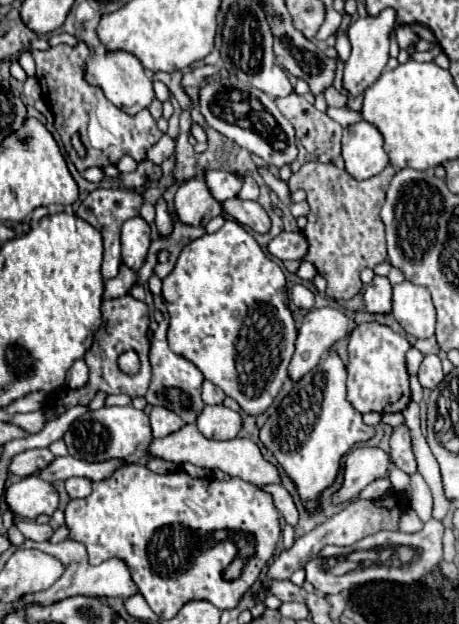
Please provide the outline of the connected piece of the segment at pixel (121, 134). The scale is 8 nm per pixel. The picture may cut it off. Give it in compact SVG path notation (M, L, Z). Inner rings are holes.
M82 41L76 47L56 45L56 47L50 47L48 51L32 51L36 61L36 77L40 79L40 85L42 85L42 95L44 95L44 83L46 83L48 103L54 113L54 127L64 143L64 149L70 161L80 173L88 167L114 165L122 155L130 155L138 163L144 161L146 151L162 137L162 131L156 127L156 121L152 119L148 109L130 117L124 111L120 111L116 105L112 105L100 87L90 85L84 79L86 61L78 57L86 57L86 53L88 53L88 47ZM76 131L80 133L82 143L88 151L86 157L78 157L70 145L70 137Z

